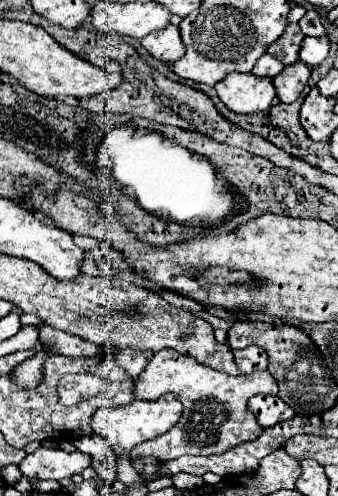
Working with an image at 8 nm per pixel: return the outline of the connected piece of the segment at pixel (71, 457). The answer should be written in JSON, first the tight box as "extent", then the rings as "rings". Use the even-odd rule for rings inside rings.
{"extent":[20,448,92,480],"rings":[[[38,448],[28,454],[20,464],[20,472],[38,480],[62,480],[80,474],[92,466],[92,458],[84,452],[66,452],[60,448]]]}

